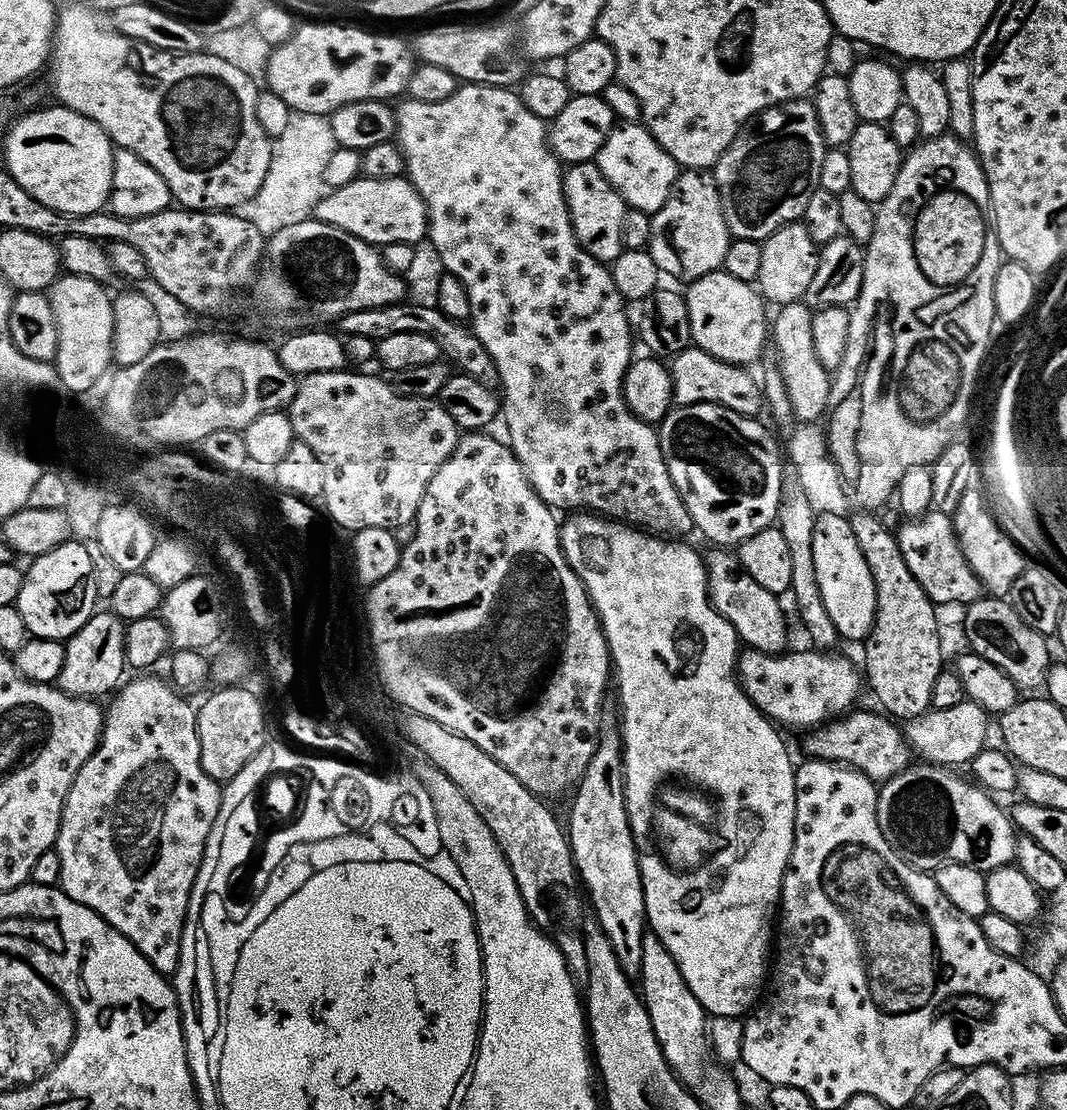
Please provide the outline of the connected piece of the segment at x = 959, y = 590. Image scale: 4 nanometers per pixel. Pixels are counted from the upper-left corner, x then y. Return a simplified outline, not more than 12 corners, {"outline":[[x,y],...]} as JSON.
{"outline":[[932,510],[898,532],[910,574],[936,606],[986,590],[953,517]]}

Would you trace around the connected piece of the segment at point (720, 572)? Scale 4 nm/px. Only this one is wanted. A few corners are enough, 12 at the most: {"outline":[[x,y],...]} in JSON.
{"outline":[[739,555],[704,556],[708,596],[749,649],[789,651],[781,597]]}

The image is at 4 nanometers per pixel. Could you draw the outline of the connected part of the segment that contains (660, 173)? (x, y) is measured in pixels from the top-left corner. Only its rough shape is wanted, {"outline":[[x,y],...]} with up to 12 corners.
{"outline":[[647,127],[612,129],[595,158],[629,209],[666,206],[678,166]]}

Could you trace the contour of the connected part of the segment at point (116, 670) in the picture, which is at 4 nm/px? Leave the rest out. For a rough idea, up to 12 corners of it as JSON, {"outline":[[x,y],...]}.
{"outline":[[97,611],[67,641],[60,691],[100,698],[125,679],[125,621]]}

